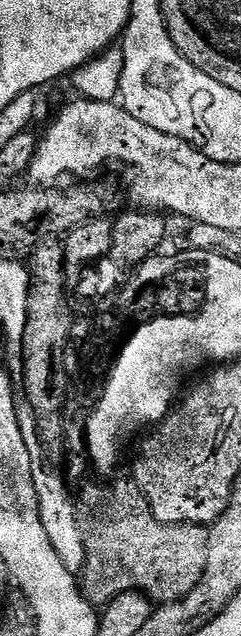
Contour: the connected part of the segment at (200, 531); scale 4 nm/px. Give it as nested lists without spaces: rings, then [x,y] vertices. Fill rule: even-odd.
[[[129,476],[122,477],[119,481],[114,481],[111,485],[86,485],[81,486],[82,489],[82,505],[80,501],[80,524],[82,526],[82,538],[84,539],[84,551],[86,552],[86,561],[82,564],[82,572],[80,574],[80,588],[86,600],[95,607],[104,607],[116,595],[127,593],[133,589],[137,589],[146,594],[154,603],[165,603],[167,601],[178,601],[188,591],[192,591],[192,583],[198,583],[204,573],[204,563],[208,555],[208,535],[209,528],[204,525],[190,525],[187,521],[184,523],[176,523],[169,525],[167,529],[156,529],[156,515],[152,515],[152,507],[148,503],[148,499],[143,493],[137,492],[132,484]]]

